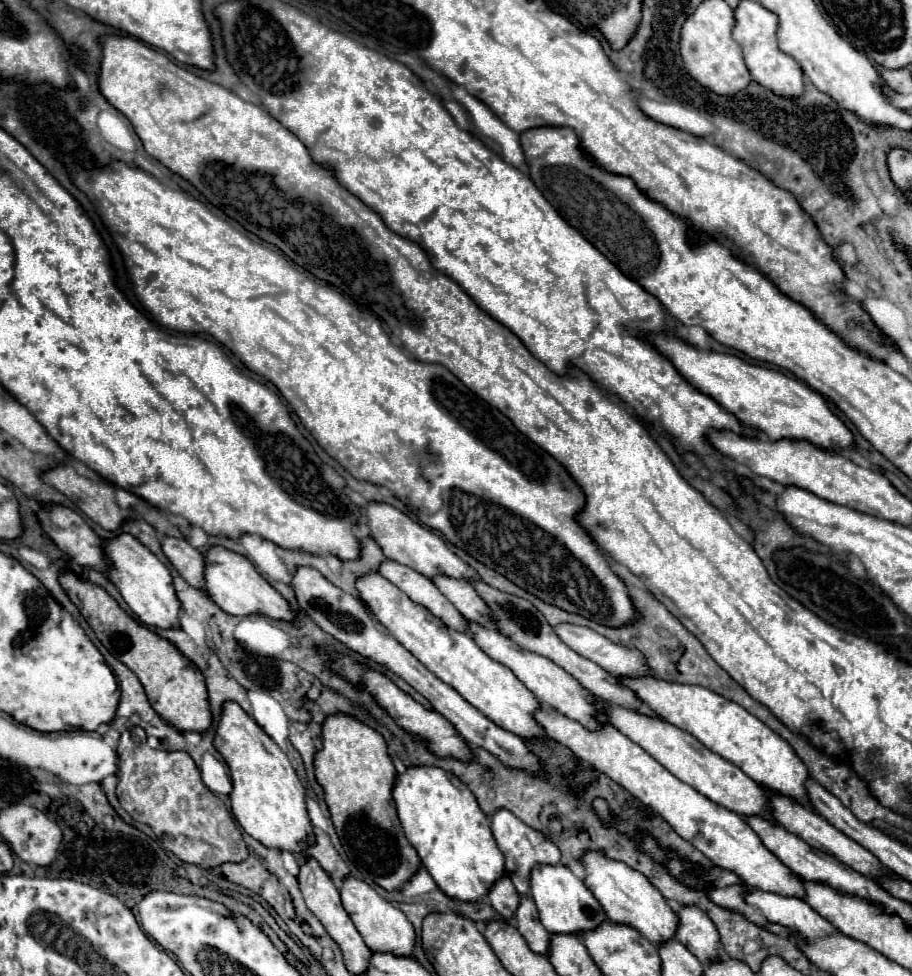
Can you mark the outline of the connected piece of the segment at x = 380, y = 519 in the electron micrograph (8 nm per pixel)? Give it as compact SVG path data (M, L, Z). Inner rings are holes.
M371 502L371 506L365 510L365 514L369 518L369 528L371 528L373 538L381 544L381 548L383 548L383 552L389 560L395 560L403 566L409 566L409 568L413 568L415 572L419 572L427 578L443 574L443 576L451 576L451 578L457 578L457 580L481 580L477 570L473 570L453 550L449 550L449 546L445 544L445 540L441 536L437 536L429 528L413 522L401 510L389 506L389 504Z

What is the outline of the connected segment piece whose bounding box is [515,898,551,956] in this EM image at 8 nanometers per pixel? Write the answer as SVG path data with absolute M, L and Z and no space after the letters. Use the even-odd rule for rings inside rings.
M521 898L521 906L517 908L515 920L517 920L517 930L527 940L529 948L535 954L547 956L549 942L551 942L551 934L541 926L541 922L537 918L535 902L531 898Z

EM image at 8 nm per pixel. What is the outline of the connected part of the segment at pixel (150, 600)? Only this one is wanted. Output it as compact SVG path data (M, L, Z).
M119 534L117 538L105 542L105 562L107 562L107 578L117 586L129 608L145 626L181 628L179 622L181 602L175 594L171 572L139 540L135 540L131 534Z

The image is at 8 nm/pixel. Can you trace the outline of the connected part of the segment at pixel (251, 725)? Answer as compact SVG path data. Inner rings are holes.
M225 702L215 734L215 748L229 764L233 792L231 808L241 828L267 848L303 852L313 840L313 826L305 804L305 786L293 770L287 754L257 726L235 702Z

